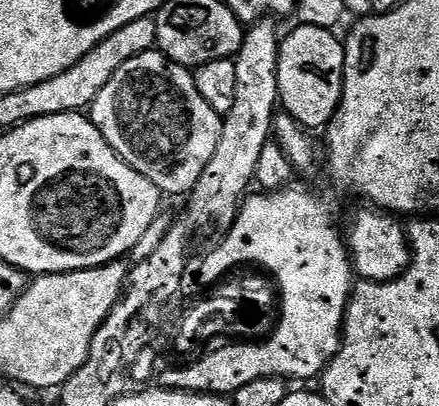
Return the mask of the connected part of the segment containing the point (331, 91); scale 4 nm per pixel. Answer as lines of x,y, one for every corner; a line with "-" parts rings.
296,25
296,28
280,40
278,57
278,103
283,114
294,117
294,121
305,129
327,128
331,123
344,92
344,45
335,30
314,25

